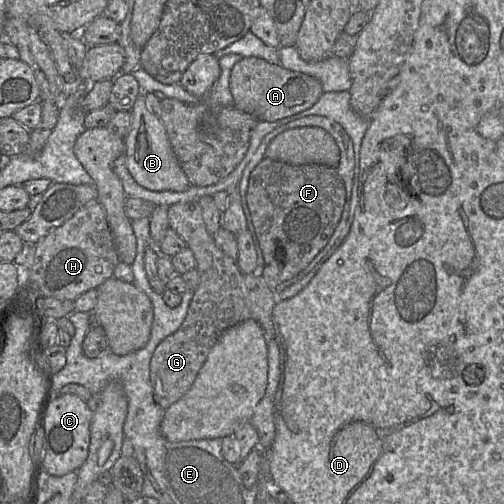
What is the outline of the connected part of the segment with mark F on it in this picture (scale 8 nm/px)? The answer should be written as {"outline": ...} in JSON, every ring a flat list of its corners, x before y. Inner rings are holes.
{"outline":[[264,157,250,174,246,201,264,258,260,275,267,286,274,290,280,283,305,269,326,246,344,209,345,187,333,167,322,164,293,165]]}

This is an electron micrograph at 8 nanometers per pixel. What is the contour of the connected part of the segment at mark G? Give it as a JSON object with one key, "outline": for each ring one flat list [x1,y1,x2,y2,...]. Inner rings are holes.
{"outline":[[198,200,167,207,169,228,186,242,194,253,199,272,199,285,181,326,156,347,149,364,149,376,155,402,166,409,180,399,192,386,208,353,221,333,246,319,251,313,245,302,244,274,236,260,225,255,207,231]]}

